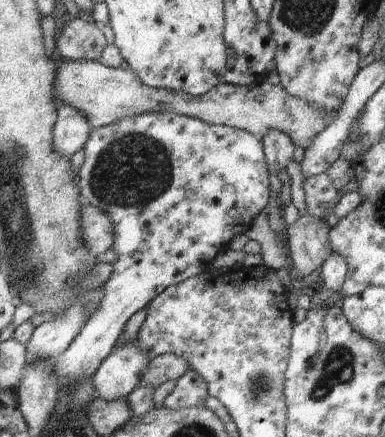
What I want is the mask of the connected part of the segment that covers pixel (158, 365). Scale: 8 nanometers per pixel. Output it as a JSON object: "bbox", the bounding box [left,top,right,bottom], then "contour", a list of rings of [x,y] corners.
{"bbox":[140,354,189,387],"contour":[[[165,354],[153,358],[146,370],[141,372],[140,387],[159,387],[165,382],[174,382],[189,368],[185,358]]]}

